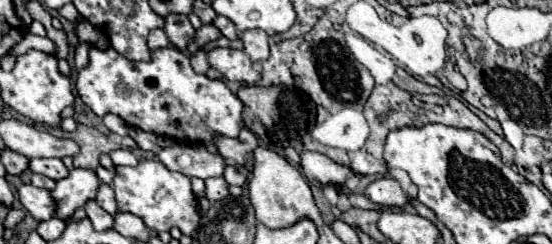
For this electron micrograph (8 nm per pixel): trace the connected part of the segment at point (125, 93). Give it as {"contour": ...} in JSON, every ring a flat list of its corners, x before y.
{"contour":[[97,45,89,47,89,65,85,69,79,69,77,75,77,93,83,99,83,103,97,115,105,117,107,113,119,115,129,127,137,127,147,133,165,135,173,139,175,143,201,143,209,153,219,153,215,139,217,137,237,137,239,129,243,127,241,111,243,105,235,93,229,91,229,87,221,79,209,79,207,75,199,75,193,71,189,63,189,55,179,51,177,47,165,47,165,49,153,49,151,61,129,61,127,57,121,57,113,47,99,49]]}

